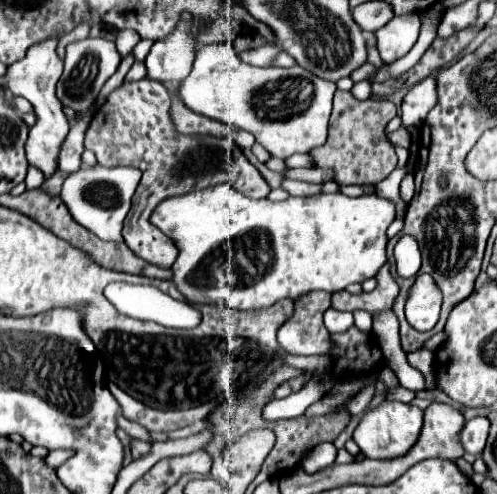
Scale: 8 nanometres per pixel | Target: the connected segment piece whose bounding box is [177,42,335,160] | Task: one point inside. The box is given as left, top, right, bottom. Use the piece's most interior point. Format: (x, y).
(263, 101)

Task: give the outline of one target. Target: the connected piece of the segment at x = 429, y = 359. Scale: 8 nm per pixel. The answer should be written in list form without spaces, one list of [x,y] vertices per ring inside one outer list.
[[[417,350],[407,354],[407,360],[413,368],[417,368],[419,372],[425,374],[427,380],[427,388],[435,388],[435,374],[433,374],[433,352],[429,350]]]

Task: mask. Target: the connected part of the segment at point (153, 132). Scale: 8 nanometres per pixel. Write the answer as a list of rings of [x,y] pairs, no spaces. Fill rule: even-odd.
[[[139,80],[125,82],[109,94],[107,102],[95,112],[87,136],[85,148],[93,150],[97,162],[103,166],[135,166],[143,172],[141,182],[132,198],[132,206],[123,226],[125,244],[143,260],[171,268],[177,258],[177,248],[171,238],[149,222],[151,212],[159,202],[169,196],[199,190],[201,186],[213,186],[229,182],[247,198],[267,198],[271,186],[259,174],[259,170],[243,156],[241,148],[229,138],[215,136],[189,136],[179,134],[175,122],[155,122],[155,82]]]

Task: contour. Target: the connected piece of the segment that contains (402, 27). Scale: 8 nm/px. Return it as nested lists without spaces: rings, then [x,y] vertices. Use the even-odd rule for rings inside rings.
[[[395,16],[383,28],[375,32],[377,50],[383,64],[391,64],[393,60],[405,56],[419,38],[419,16]]]

